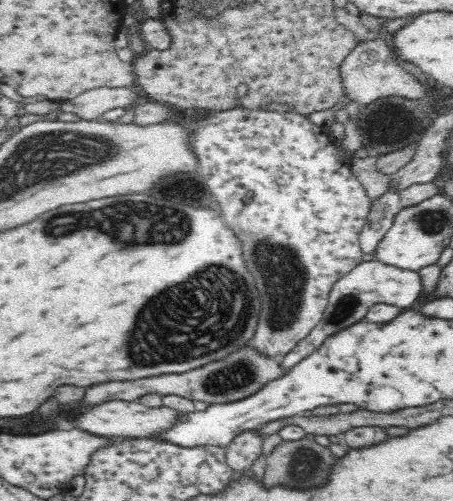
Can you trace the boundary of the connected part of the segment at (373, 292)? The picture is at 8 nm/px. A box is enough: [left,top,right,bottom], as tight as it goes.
[279,258,423,369]

